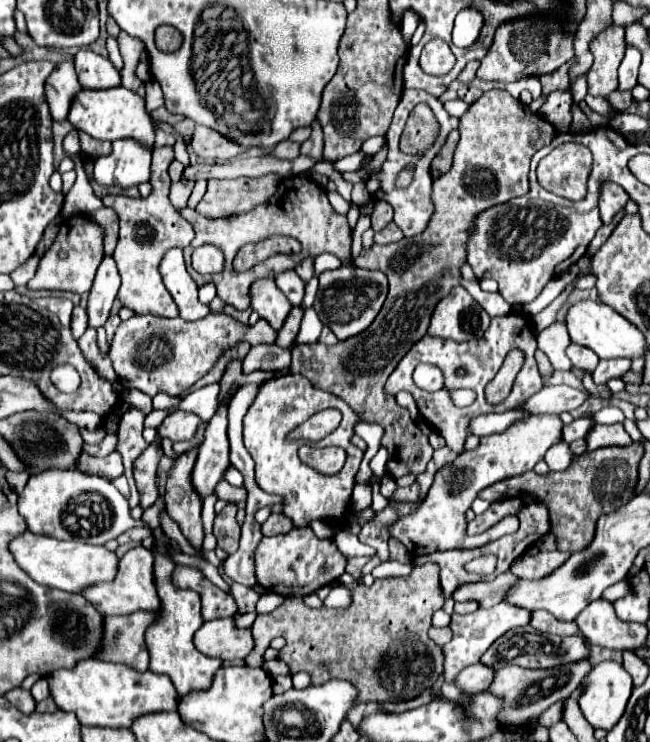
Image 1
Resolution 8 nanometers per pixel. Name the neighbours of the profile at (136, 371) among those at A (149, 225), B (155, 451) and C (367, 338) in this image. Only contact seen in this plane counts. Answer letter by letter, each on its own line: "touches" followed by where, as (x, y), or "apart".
A: touches (150, 314)
B: apart
C: touches (263, 344)

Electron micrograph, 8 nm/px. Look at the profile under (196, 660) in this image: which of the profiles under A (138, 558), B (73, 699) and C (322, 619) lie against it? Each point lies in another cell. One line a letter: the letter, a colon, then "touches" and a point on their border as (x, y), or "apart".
A: touches (155, 582)
B: touches (170, 680)
C: apart

